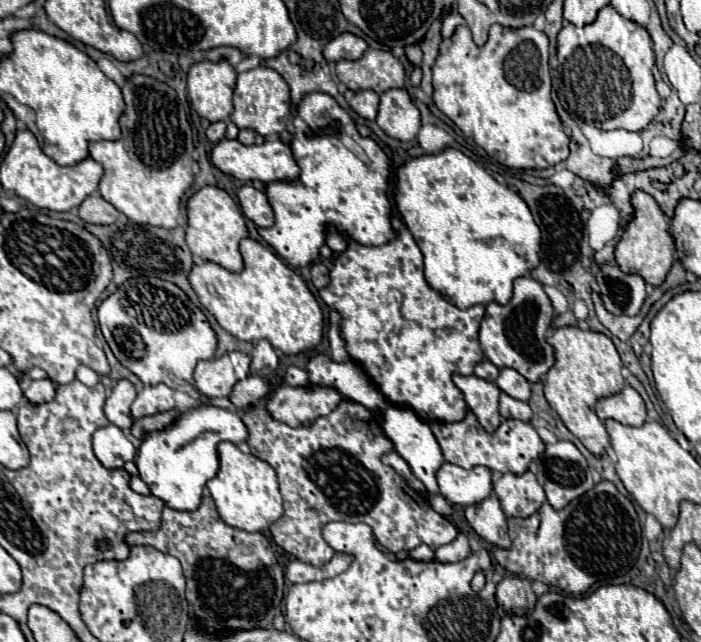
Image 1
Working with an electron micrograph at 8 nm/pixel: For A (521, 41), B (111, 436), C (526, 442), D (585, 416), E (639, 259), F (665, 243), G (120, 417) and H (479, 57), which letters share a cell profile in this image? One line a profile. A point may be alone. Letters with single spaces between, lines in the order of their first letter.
A H
B
C
D
E F
G

